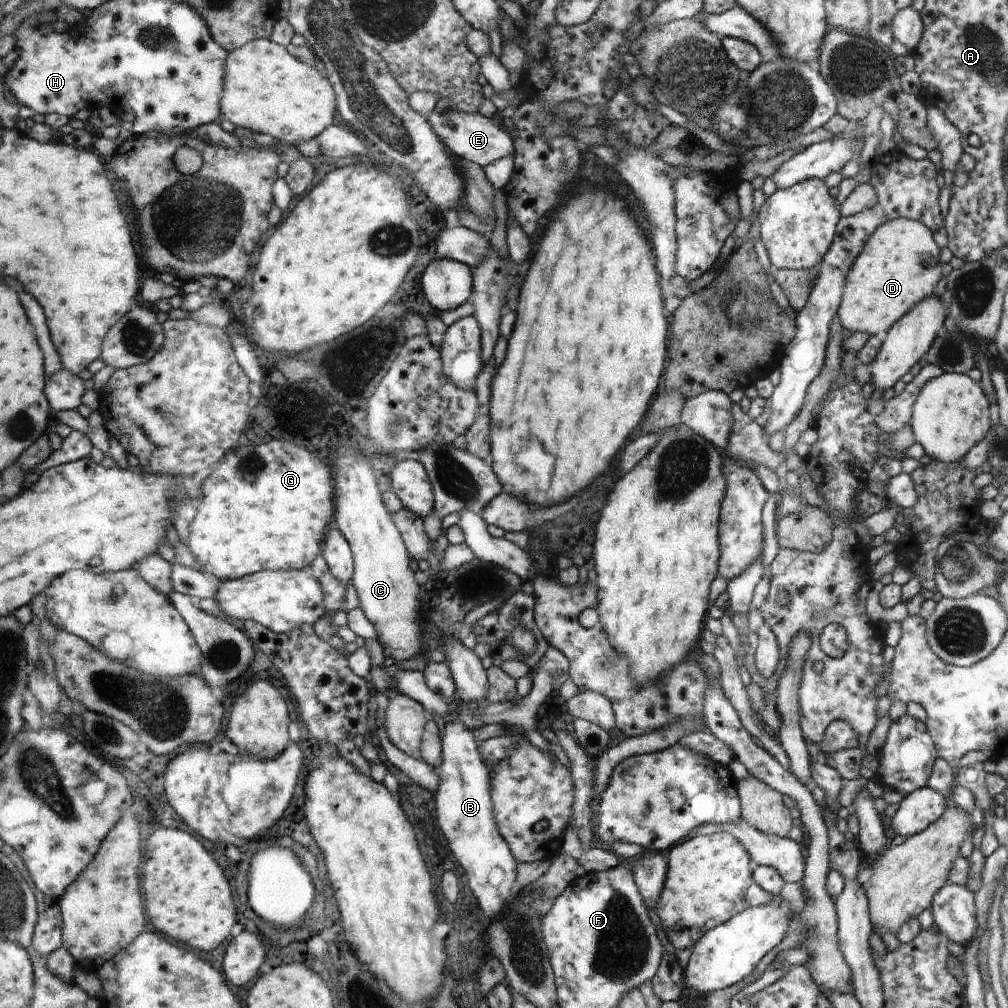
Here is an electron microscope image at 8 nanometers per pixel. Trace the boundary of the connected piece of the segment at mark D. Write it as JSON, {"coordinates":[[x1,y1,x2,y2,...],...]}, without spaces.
{"coordinates":[[898,218,881,226,866,243,863,252,852,264,847,280,844,280,844,293,838,306,838,319,849,332,883,336,899,322,920,300,934,294,934,286,942,278,940,248,936,246,930,230,918,220]]}

